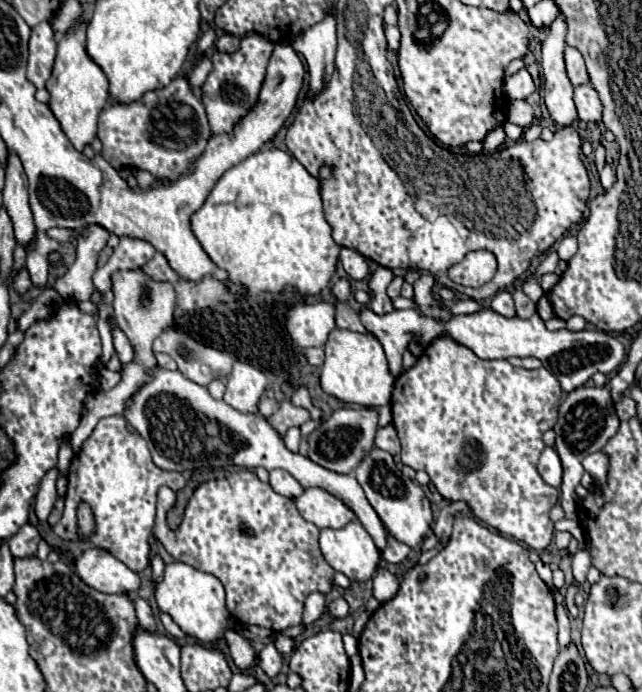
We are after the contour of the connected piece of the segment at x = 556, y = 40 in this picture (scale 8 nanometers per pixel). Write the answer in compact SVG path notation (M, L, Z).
M558 15L558 19L550 25L546 41L542 43L542 61L540 61L544 73L544 103L552 121L560 127L572 125L572 121L578 119L572 101L574 87L566 77L564 69L564 47L566 47L564 37L566 37L566 23L564 17Z

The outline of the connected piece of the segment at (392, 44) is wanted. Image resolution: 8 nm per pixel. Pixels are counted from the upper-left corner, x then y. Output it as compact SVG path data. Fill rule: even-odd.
M388 25L386 27L386 39L388 39L388 47L392 51L398 51L398 45L400 45L400 29L396 25Z

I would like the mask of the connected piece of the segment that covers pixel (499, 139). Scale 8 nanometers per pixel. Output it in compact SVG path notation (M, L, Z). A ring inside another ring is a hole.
M498 125L498 127L494 127L488 135L486 135L486 139L484 139L484 147L486 149L498 149L500 145L504 145L506 143L506 133L504 133L504 127L502 125Z

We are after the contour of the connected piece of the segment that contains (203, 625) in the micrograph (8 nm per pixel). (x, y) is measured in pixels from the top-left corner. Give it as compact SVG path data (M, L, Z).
M182 561L166 563L162 581L154 583L154 593L160 611L168 611L172 619L180 625L180 629L198 641L216 641L222 637L226 627L234 625L234 619L230 617L226 603L224 603L224 587L220 579L216 579L210 573L198 571L192 565L186 565Z

